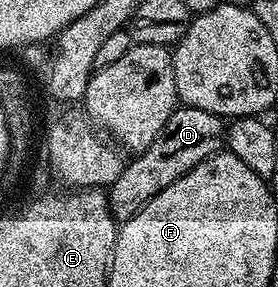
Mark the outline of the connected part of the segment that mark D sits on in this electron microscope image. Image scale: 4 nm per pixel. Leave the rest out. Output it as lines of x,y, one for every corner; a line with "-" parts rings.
176,106
169,121
165,121
165,129
161,129
153,145
149,145
149,149
138,152
132,158
135,160
132,163
130,160
124,166
121,177
117,177
117,181
113,181
113,185
107,191
107,200
113,217
117,221
133,217
150,199
157,197
161,189
169,189
169,185
173,185
177,177
185,177
189,169
205,161
210,155
216,155
224,150
224,147
225,123
220,116
205,113
205,109

